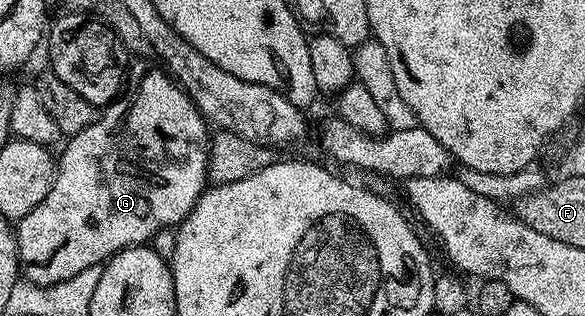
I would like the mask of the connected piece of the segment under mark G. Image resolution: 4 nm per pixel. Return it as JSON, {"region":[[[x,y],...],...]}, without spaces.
{"region":[[[154,67],[145,69],[132,82],[131,89],[129,89],[129,84],[126,91],[122,93],[121,98],[106,105],[95,123],[89,125],[85,130],[81,130],[77,135],[70,137],[66,141],[67,145],[65,145],[66,143],[62,145],[62,148],[64,147],[63,153],[58,153],[55,181],[49,190],[49,194],[45,194],[43,201],[33,210],[29,210],[29,214],[25,214],[25,218],[18,221],[17,224],[19,266],[22,279],[33,282],[34,284],[56,284],[62,280],[73,278],[73,274],[81,274],[81,270],[89,270],[89,266],[103,264],[108,258],[119,253],[122,248],[134,248],[136,246],[146,245],[154,239],[160,228],[174,229],[178,226],[190,214],[196,199],[202,196],[208,187],[207,150],[209,147],[209,125],[197,110],[195,103],[179,87],[178,83],[162,67]]]}

